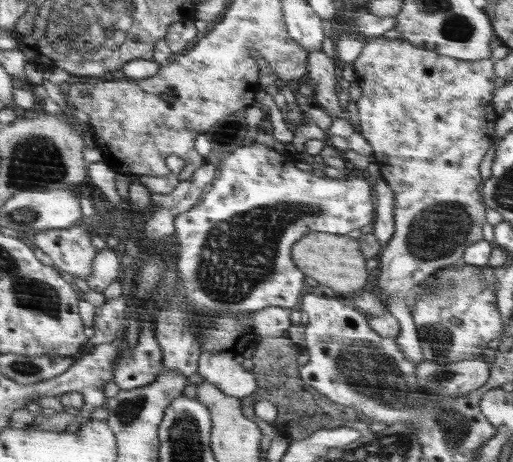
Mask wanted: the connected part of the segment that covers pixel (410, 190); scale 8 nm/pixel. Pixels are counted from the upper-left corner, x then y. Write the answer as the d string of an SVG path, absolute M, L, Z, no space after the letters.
M382 36L368 38L366 47L363 48L361 55L354 61L354 68L357 74L357 81L362 86L362 94L356 102L359 109L359 121L361 125L361 135L369 142L372 147L372 155L375 162L381 170L381 177L391 186L394 191L395 212L393 212L393 221L395 221L393 237L389 239L387 247L382 249L377 258L379 263L378 276L375 280L375 288L381 290L382 297L386 301L386 311L391 314L400 325L396 342L401 347L403 354L411 362L419 363L425 360L424 348L418 337L418 328L414 324L413 311L408 306L414 299L409 295L409 291L415 286L425 283L429 277L435 275L439 270L451 267L465 255L466 250L471 245L478 244L483 235L483 223L485 223L485 207L481 203L481 194L479 185L481 185L481 175L479 175L479 163L485 157L487 149L492 144L494 133L496 132L495 121L497 115L493 105L491 105L491 91L495 85L495 73L493 73L493 60L482 59L477 61L465 61L459 58L447 57L443 54L435 53L435 50L425 49L423 46L413 45L410 41L403 39L392 39Z

